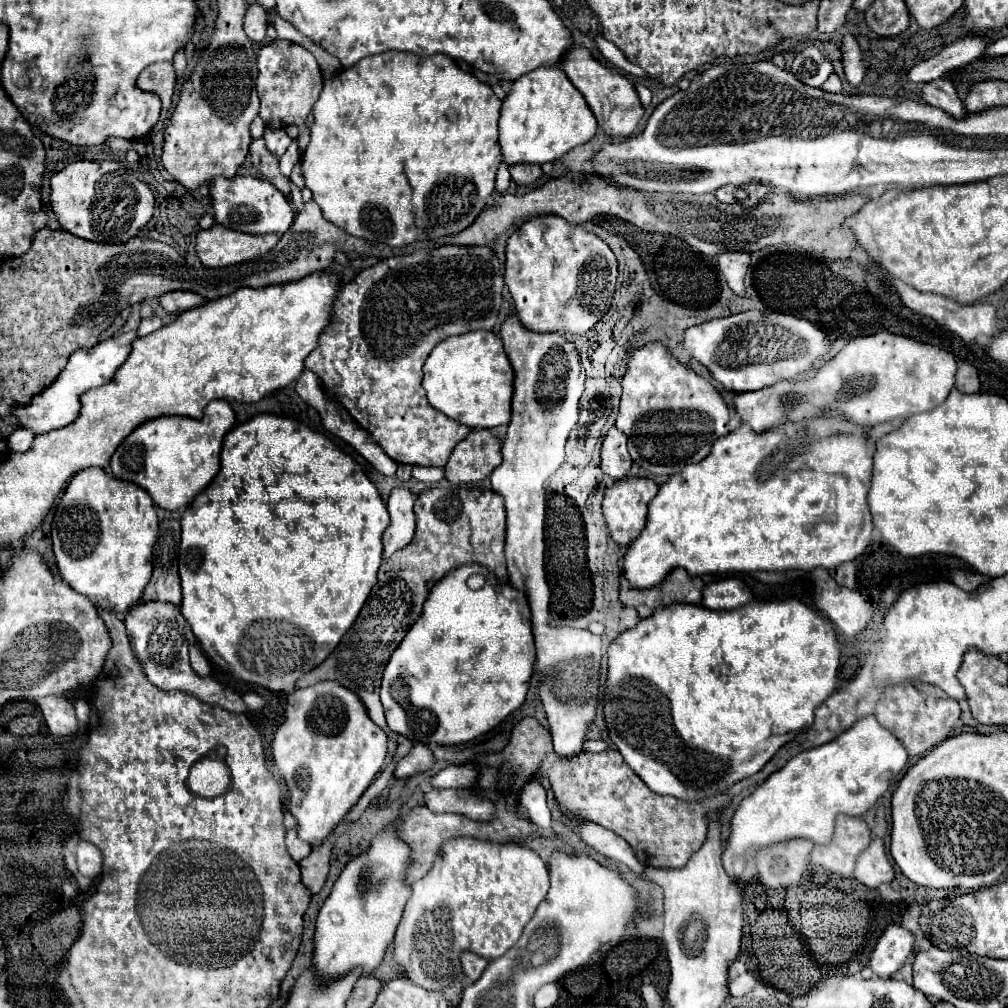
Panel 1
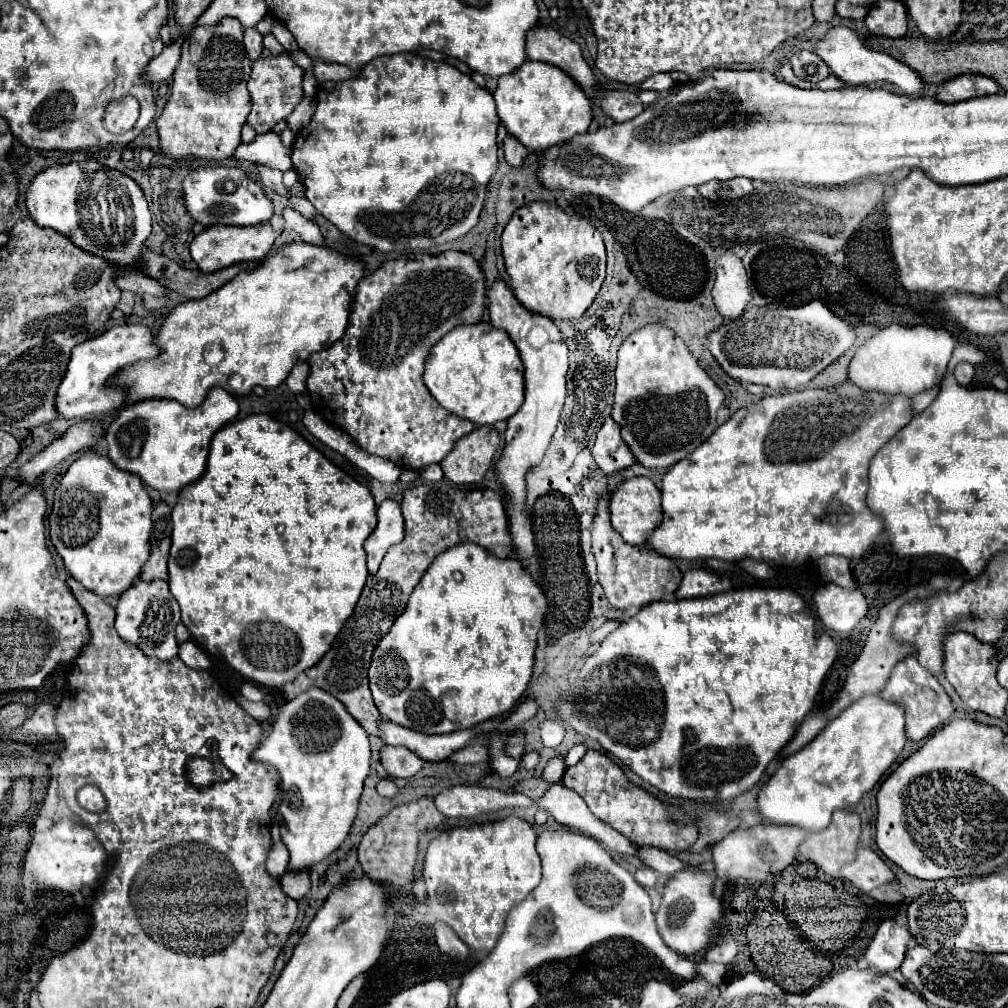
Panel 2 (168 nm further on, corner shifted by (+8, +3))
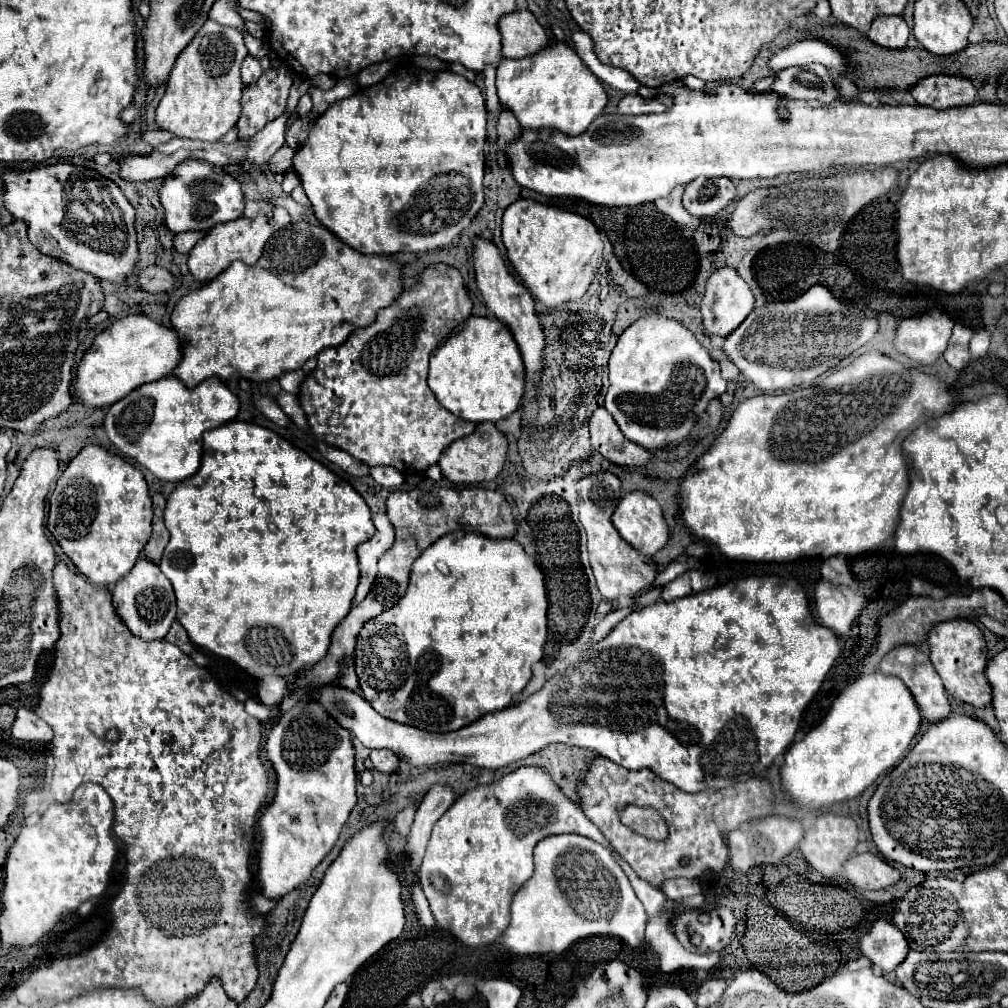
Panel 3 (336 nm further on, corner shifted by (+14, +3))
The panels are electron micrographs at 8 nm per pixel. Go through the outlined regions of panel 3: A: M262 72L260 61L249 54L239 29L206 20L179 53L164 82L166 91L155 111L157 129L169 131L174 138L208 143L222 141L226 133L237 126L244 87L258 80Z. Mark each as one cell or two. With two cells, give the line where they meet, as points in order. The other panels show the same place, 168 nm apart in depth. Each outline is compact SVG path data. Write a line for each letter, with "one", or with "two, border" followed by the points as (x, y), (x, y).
A: two, border (249, 54), (241, 61), (240, 65), (240, 75), (244, 86)

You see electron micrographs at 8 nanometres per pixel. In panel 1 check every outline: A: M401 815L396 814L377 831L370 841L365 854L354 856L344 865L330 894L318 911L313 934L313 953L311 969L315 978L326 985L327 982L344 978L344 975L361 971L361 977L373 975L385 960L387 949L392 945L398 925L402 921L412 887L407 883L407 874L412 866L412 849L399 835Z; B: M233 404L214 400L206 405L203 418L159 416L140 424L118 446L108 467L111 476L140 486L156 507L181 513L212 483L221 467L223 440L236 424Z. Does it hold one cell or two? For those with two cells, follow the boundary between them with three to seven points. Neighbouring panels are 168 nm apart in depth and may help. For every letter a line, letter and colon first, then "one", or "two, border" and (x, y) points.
A: one
B: one

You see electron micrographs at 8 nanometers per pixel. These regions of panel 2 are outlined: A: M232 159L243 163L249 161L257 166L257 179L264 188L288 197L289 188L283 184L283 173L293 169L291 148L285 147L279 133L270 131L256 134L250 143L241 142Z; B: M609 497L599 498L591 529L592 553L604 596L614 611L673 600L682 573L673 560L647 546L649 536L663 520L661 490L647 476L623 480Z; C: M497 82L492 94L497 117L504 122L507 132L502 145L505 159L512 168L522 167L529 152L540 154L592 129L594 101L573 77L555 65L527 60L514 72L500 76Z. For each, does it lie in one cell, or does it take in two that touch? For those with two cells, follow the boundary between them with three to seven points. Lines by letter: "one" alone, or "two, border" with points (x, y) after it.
A: two, border (257, 166), (262, 164), (276, 168), (282, 174)
B: two, border (609, 497), (608, 510), (611, 526), (630, 544), (640, 547), (646, 546)
C: two, border (507, 136), (514, 136), (529, 151)

